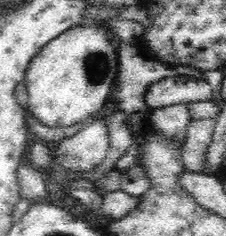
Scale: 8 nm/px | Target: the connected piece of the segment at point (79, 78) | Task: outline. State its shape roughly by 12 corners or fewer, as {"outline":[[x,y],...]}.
{"outline":[[103,24],[52,39],[25,72],[42,125],[108,111],[119,63]]}

